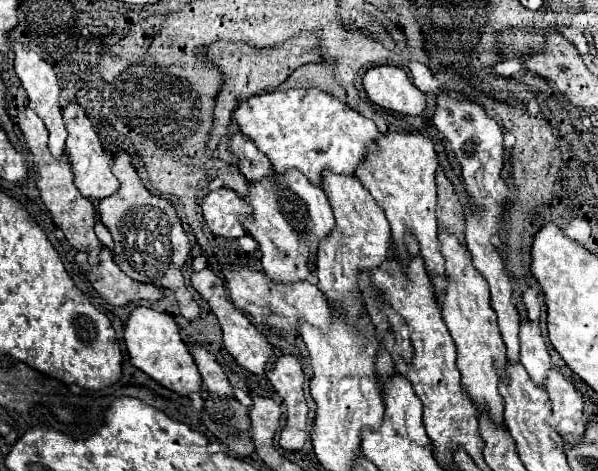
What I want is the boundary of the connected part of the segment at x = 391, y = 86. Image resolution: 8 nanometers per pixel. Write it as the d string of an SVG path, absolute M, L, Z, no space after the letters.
M392 64L370 68L364 74L364 90L374 104L386 110L418 116L426 108L426 94L410 82L402 68Z

